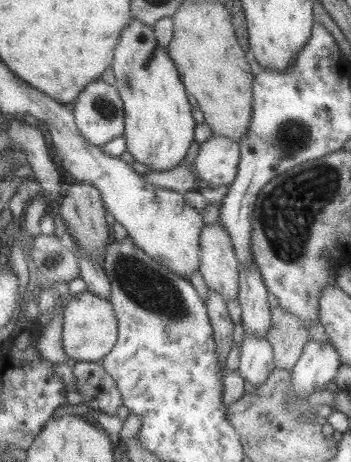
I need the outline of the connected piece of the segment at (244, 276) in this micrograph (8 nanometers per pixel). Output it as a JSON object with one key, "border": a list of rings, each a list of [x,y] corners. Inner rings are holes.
{"border":[[[252,259],[239,270],[238,287],[237,299],[242,310],[240,324],[244,333],[266,338],[271,323],[269,291]]]}

